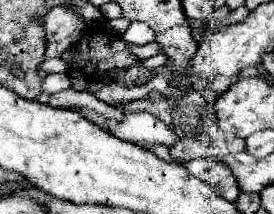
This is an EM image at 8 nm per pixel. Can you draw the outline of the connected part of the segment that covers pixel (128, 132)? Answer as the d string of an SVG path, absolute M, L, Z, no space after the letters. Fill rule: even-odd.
M74 108L74 110L78 110L90 122L106 128L116 138L124 142L132 142L146 150L160 146L160 144L172 146L172 142L176 142L178 138L162 120L158 120L150 112L124 112L122 120L112 120L90 108Z

